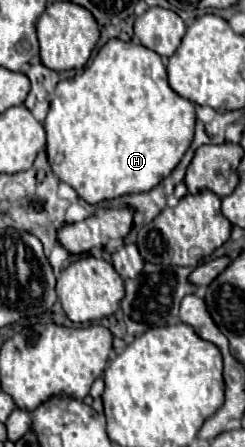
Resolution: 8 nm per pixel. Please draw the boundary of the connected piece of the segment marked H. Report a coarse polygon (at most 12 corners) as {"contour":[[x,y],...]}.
{"contour":[[114,38],[58,82],[52,172],[148,192],[194,138],[162,58]]}

